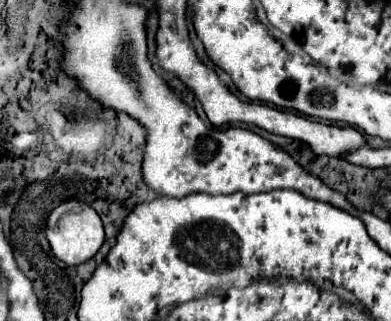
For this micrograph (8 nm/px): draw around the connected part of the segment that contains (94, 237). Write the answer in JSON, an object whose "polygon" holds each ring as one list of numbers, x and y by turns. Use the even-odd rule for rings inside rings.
{"polygon":[[66,201,52,209,46,219,46,239,56,259,66,265,80,265,96,255,100,245,104,243,104,227,98,213,90,207,80,207,76,201]]}

